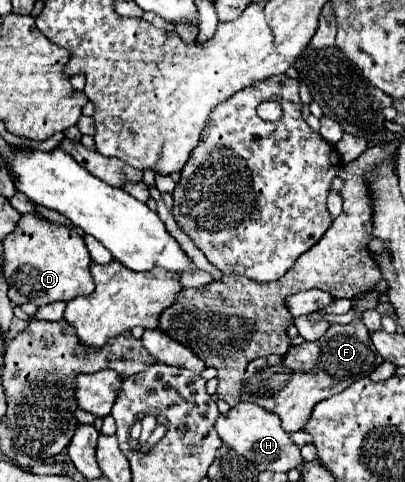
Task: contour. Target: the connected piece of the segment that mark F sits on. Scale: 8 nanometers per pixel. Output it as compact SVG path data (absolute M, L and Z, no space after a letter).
M374 291L356 297L352 301L352 307L356 311L354 321L350 325L330 325L330 329L322 335L322 341L292 345L286 355L268 355L250 361L242 379L240 399L276 413L282 421L284 431L300 431L312 413L314 403L344 391L356 379L368 377L384 361L374 349L370 331L362 323L362 313L366 309L376 309L378 297L380 295Z

